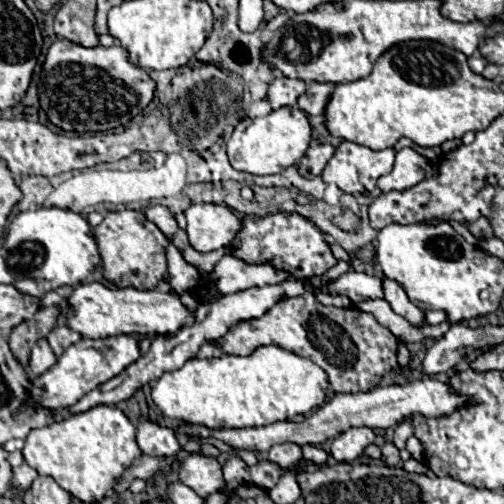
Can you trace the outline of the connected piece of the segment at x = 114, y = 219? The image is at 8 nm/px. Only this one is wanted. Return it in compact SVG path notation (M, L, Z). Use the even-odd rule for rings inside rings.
M113 211L107 213L103 223L95 227L97 247L103 259L103 277L115 287L133 287L133 289L157 289L157 285L167 275L165 249L169 239L159 231L159 227L141 211Z

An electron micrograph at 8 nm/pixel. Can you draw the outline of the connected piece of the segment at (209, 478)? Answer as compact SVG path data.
M193 453L181 461L179 479L201 497L207 497L209 493L221 491L225 487L217 459L205 457L201 453Z

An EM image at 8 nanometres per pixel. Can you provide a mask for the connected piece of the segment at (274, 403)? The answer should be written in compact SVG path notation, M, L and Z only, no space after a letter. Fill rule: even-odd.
M265 345L253 351L247 357L237 355L223 355L215 359L189 359L181 369L163 373L153 385L153 401L161 409L163 415L183 421L205 425L209 429L223 429L223 427L261 427L277 421L291 419L299 413L311 413L313 409L321 407L327 397L327 375L325 371L309 359L303 359L291 351L285 351L277 345Z

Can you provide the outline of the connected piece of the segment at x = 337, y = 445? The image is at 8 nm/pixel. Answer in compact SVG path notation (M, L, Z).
M369 427L349 429L349 431L345 431L345 433L341 433L339 437L333 439L333 443L331 443L331 457L337 459L337 461L351 463L373 441L375 441L375 433Z

